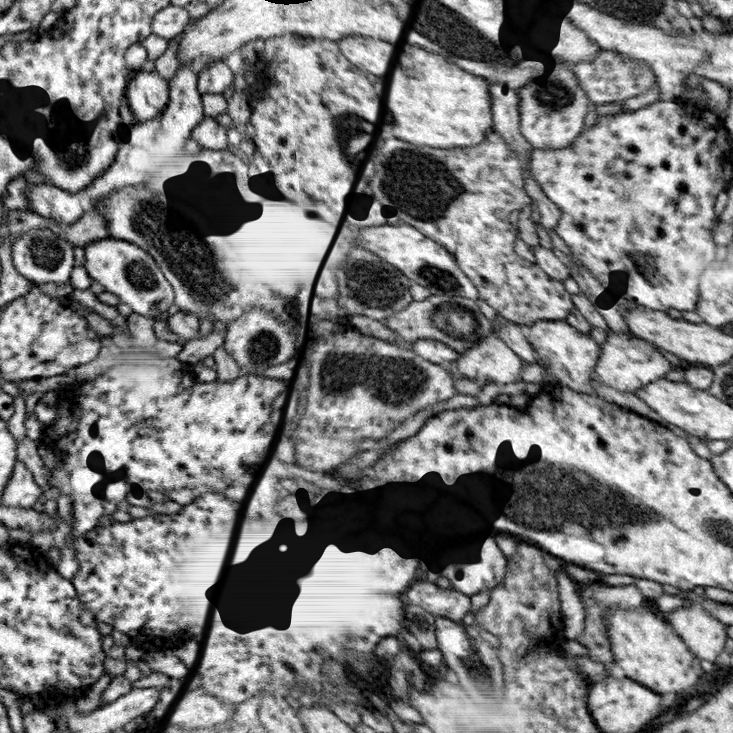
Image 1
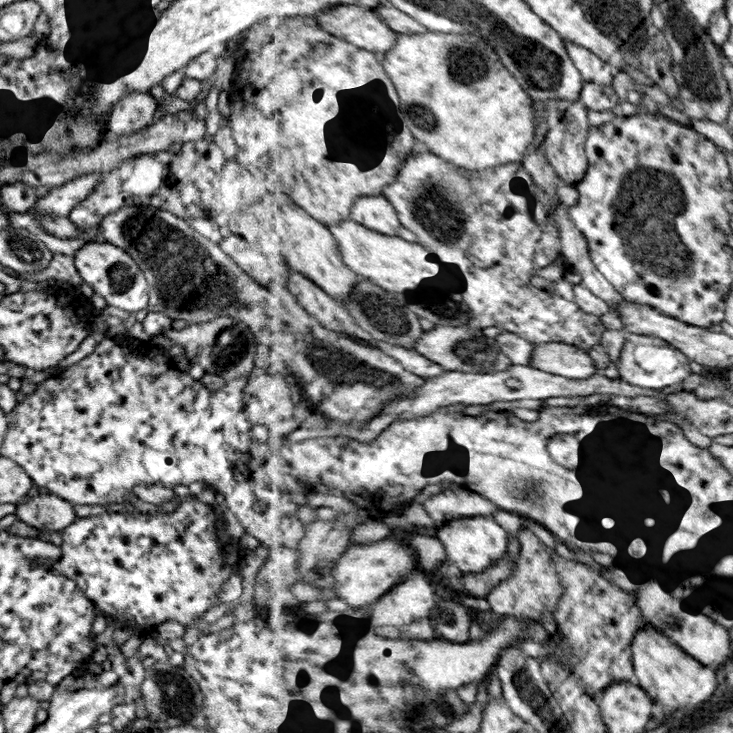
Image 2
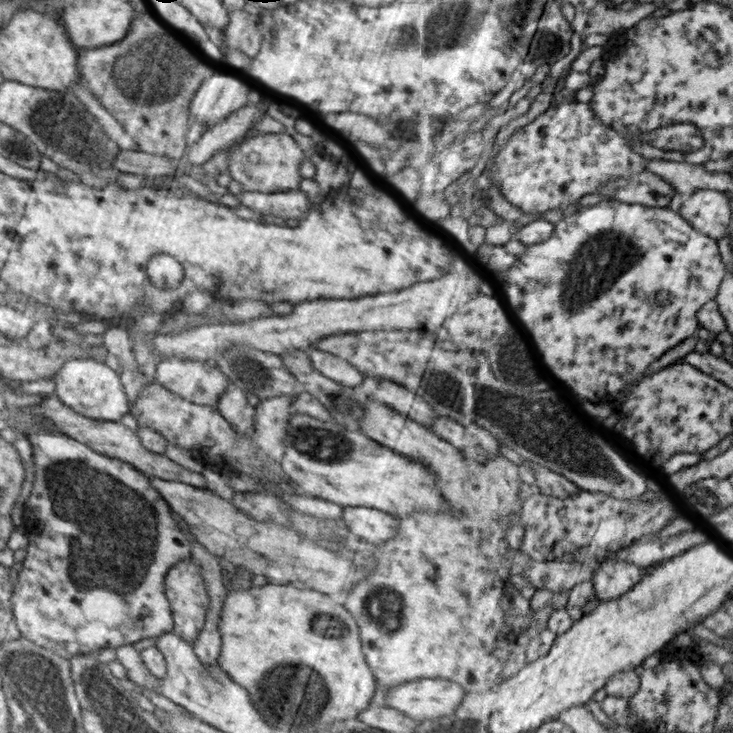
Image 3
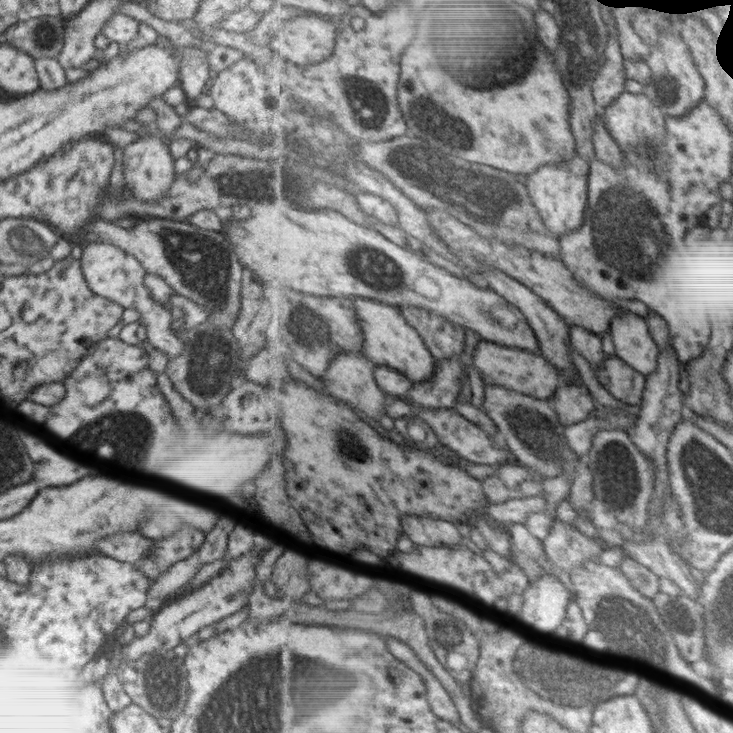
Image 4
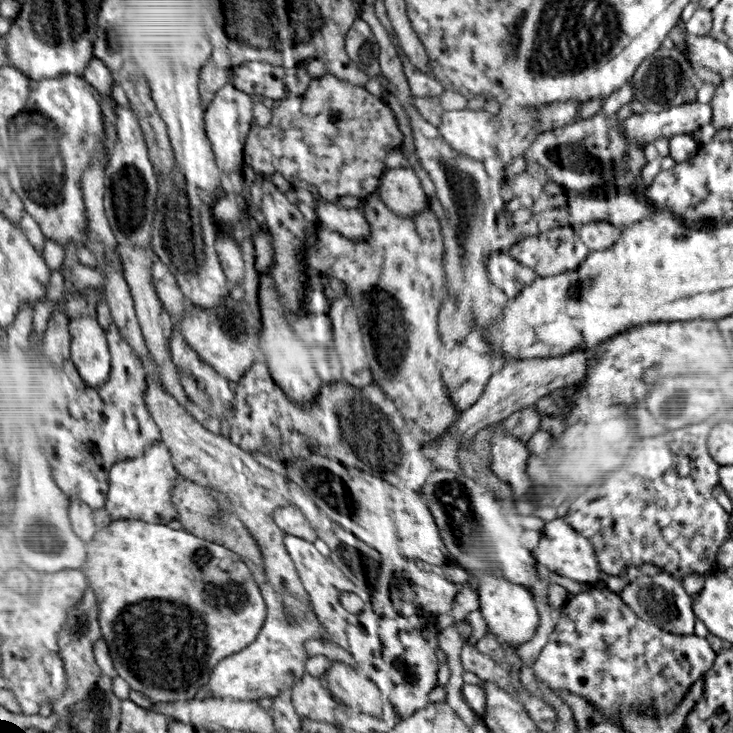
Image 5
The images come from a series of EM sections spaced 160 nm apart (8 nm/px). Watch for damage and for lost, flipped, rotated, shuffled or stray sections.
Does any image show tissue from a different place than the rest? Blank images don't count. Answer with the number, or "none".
none

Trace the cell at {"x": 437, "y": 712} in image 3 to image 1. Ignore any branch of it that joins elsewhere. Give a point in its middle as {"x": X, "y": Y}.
{"x": 376, "y": 58}

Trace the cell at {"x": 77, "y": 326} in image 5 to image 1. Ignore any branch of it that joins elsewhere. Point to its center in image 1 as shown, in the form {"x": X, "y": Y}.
{"x": 629, "y": 362}

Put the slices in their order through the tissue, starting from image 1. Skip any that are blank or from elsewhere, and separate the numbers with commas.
1, 2, 3, 4, 5

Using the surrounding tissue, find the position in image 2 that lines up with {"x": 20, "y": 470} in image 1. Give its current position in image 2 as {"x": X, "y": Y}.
{"x": 16, "y": 456}

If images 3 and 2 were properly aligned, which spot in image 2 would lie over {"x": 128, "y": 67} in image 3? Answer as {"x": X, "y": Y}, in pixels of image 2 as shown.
{"x": 596, "y": 667}

